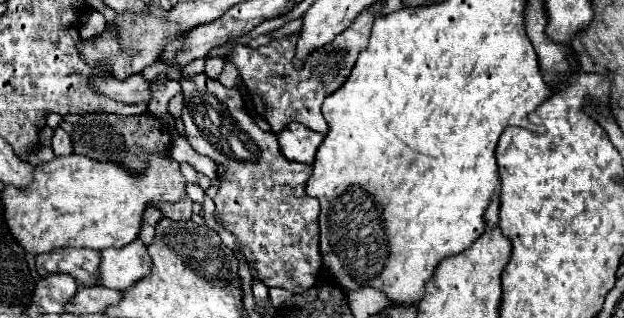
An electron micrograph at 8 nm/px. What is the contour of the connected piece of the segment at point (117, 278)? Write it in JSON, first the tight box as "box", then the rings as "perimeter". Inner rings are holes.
{"box":[98,239,152,289],"perimeter":[[[136,239],[132,245],[122,249],[104,249],[100,263],[98,283],[110,289],[128,289],[136,281],[150,273],[152,259],[148,257],[148,247]]]}

